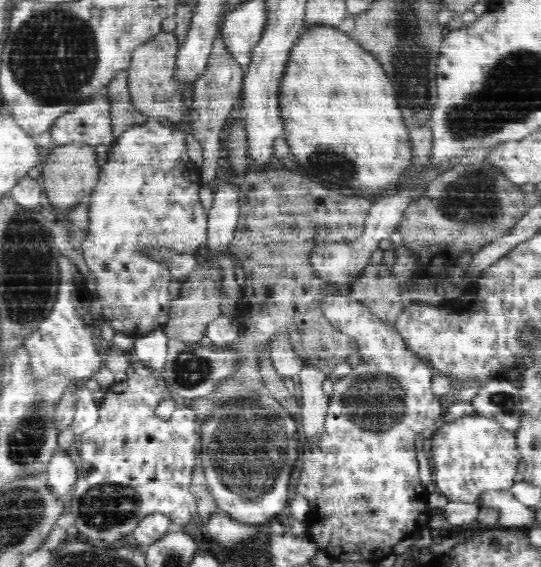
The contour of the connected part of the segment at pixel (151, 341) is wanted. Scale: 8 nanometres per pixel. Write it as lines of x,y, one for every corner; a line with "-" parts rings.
157,329
157,331
151,331
147,333
145,337
137,339
135,341
135,357
143,363
143,365
149,365
153,367
153,371
161,371
166,363
166,355
168,354
168,337
164,331

